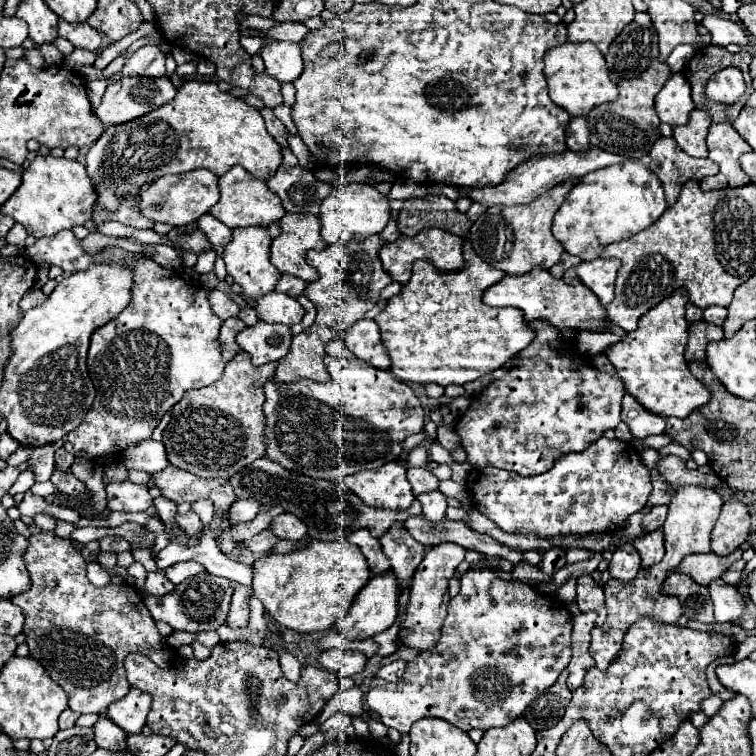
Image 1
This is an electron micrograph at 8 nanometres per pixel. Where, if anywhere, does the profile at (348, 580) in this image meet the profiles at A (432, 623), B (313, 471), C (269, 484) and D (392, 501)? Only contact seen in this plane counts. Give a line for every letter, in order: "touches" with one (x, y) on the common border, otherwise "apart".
A: apart
B: apart
C: touches (328, 540)
D: apart

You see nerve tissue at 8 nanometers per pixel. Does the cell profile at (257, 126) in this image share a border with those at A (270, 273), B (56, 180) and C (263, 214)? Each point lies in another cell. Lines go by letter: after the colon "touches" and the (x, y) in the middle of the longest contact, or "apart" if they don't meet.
A: apart
B: touches (91, 184)
C: touches (245, 170)

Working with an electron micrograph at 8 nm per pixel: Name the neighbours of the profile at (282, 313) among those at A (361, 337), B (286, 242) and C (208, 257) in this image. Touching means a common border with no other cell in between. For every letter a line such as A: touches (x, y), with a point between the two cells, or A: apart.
A: apart
B: apart
C: apart

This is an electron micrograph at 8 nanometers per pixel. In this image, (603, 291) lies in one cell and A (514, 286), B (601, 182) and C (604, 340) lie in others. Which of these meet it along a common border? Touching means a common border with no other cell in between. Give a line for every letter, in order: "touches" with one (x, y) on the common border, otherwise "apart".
A: touches (590, 289)
B: touches (590, 260)
C: apart

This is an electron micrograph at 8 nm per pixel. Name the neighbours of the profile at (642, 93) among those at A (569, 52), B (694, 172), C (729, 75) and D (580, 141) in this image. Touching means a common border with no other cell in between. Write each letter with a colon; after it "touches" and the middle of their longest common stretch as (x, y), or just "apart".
A: touches (614, 85)
B: touches (652, 146)
C: apart
D: touches (588, 131)

